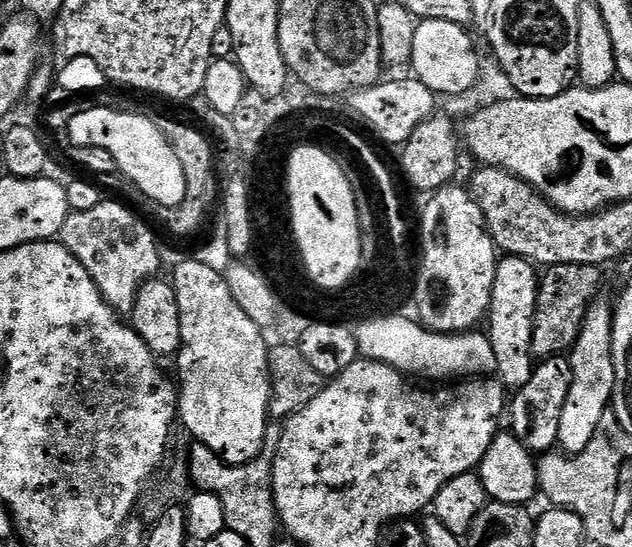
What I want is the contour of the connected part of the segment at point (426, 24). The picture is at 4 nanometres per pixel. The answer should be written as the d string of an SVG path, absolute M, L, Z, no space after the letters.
M442 19L420 21L414 31L413 55L410 69L413 69L415 80L423 83L430 92L444 97L460 97L468 93L476 85L480 77L480 57L476 54L476 45L472 42L469 30L458 23L446 23Z

